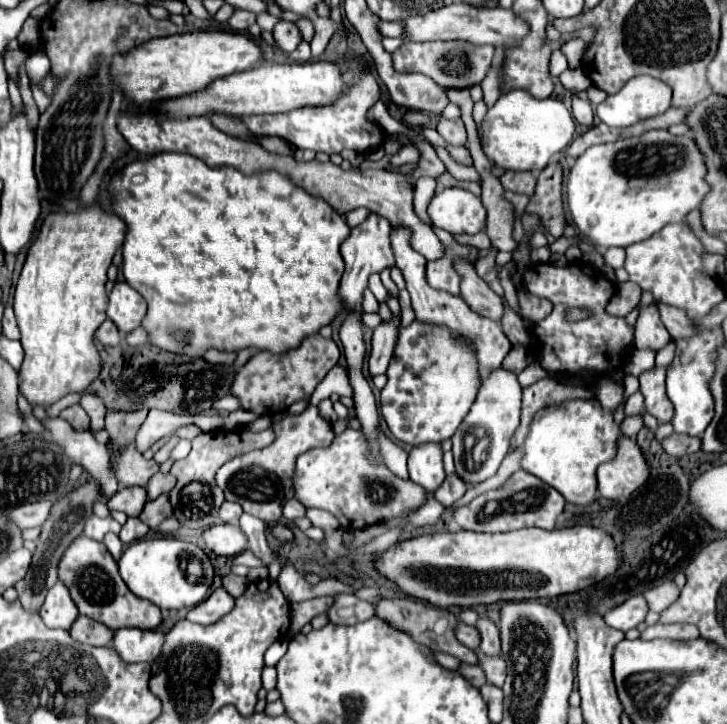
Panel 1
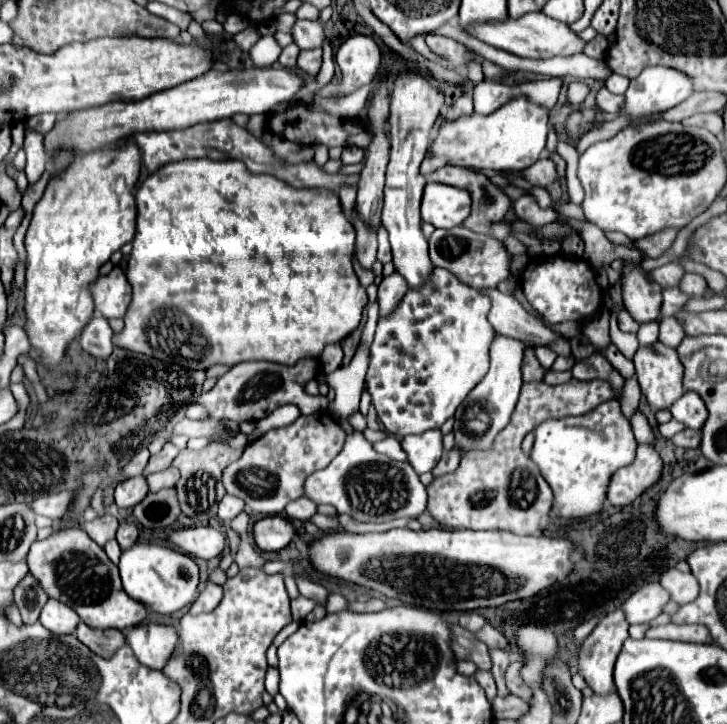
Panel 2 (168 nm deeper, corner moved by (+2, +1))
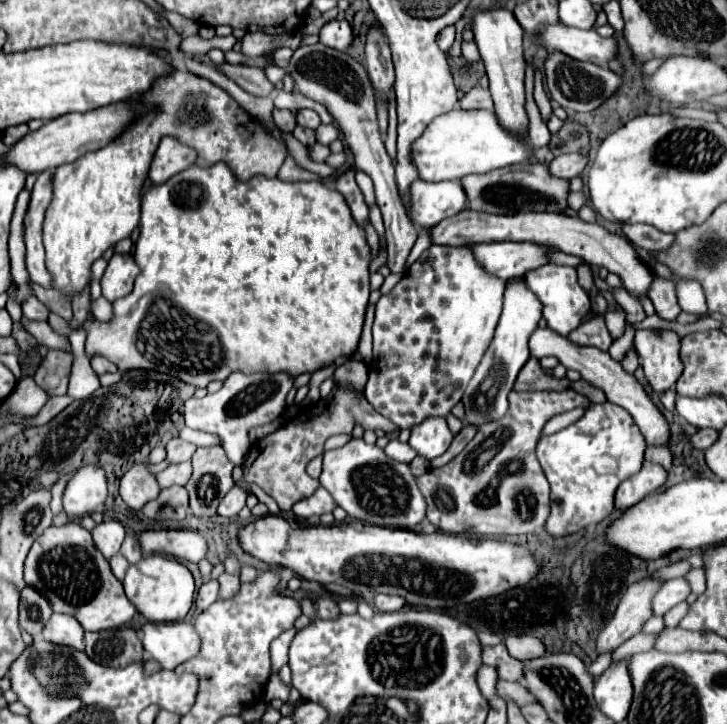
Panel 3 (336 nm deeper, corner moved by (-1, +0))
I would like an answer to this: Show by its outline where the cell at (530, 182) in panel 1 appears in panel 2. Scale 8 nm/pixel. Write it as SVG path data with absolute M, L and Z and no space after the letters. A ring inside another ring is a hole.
M540 158L536 164L528 166L528 170L522 170L522 178L532 184L532 186L540 186L546 188L548 184L552 184L556 180L556 168L554 162L550 158Z

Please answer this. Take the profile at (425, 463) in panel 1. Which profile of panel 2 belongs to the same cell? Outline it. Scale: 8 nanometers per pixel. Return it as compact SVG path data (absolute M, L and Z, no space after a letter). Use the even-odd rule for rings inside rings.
M428 430L418 436L406 436L402 440L402 448L416 474L426 474L442 458L442 434L440 430Z

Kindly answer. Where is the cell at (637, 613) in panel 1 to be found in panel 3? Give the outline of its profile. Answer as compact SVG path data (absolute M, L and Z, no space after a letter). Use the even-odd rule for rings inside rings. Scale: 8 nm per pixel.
M683 577L669 579L667 583L661 585L659 593L653 599L655 615L665 615L671 607L675 607L677 603L685 601L689 597L689 593L691 593L691 587L689 587L689 583Z

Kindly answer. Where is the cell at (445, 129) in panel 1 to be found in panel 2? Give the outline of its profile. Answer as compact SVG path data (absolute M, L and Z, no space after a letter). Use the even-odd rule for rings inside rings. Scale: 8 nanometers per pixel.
M462 94L462 96L458 96L458 98L448 106L444 120L446 120L446 122L452 122L452 120L456 120L456 118L460 118L460 116L468 116L468 114L472 114L472 98L466 96L466 94Z

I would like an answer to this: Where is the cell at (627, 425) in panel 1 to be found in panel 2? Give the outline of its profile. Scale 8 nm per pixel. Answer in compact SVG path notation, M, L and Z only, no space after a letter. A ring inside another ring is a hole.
M630 378L630 380L626 380L626 382L624 382L622 396L620 396L622 414L630 420L630 418L634 416L634 412L638 410L638 404L640 404L640 388L638 388L636 378Z

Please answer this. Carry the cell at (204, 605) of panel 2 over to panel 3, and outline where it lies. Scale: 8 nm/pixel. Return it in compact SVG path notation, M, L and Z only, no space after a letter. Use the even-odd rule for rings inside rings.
M211 579L211 581L207 581L207 583L203 583L203 585L199 587L195 605L197 605L199 611L203 611L203 609L207 609L211 603L215 603L217 599L219 599L219 583L217 583L215 579Z

